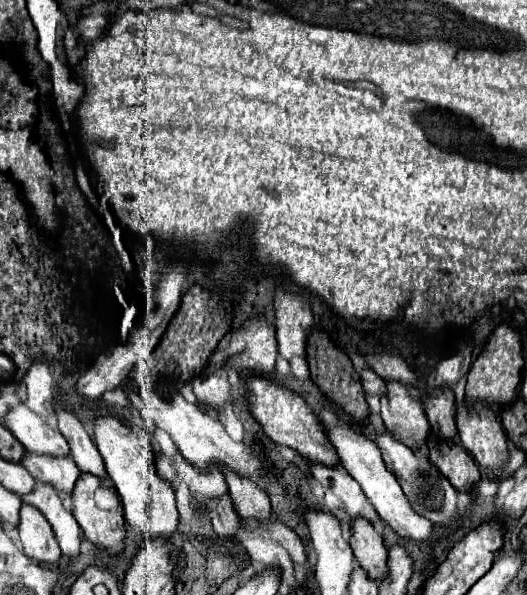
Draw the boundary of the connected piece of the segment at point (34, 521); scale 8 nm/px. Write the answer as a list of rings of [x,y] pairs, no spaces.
[[[23,504],[19,510],[19,536],[23,544],[23,552],[41,562],[41,564],[55,564],[61,556],[57,538],[51,530],[47,518],[33,508],[31,504]]]

